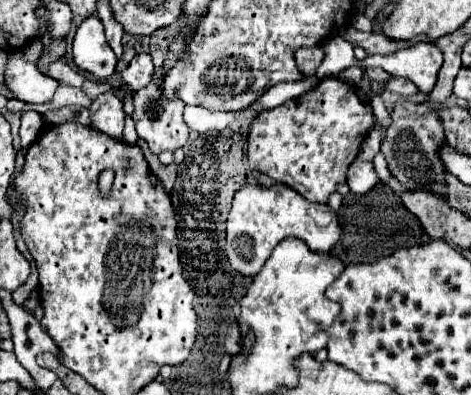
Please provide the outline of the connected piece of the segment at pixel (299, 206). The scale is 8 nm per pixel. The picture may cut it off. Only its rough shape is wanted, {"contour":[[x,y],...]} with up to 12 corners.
{"contour":[[243,186],[227,218],[227,258],[255,276],[283,238],[329,254],[341,236],[289,186]]}

